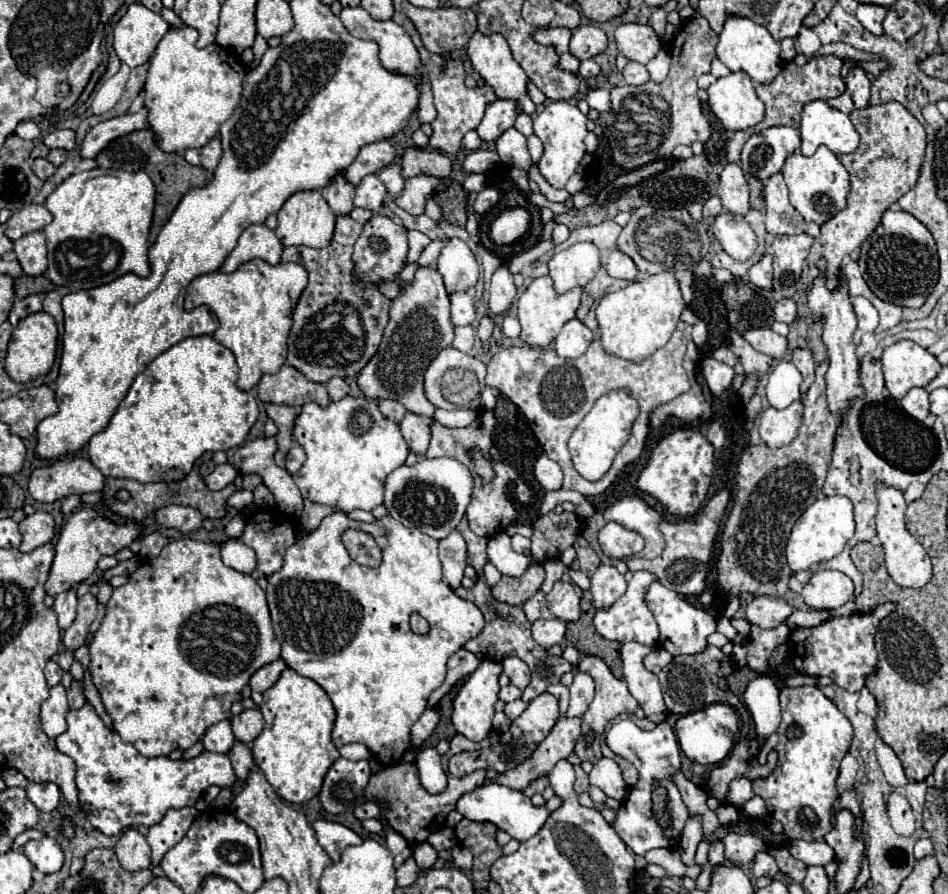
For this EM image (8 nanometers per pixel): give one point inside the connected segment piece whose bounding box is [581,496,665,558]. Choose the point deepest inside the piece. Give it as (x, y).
(631, 512)

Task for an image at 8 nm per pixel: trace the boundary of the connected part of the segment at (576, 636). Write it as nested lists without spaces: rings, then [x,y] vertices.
[[[581,600],[581,618],[577,622],[567,624],[565,638],[579,652],[583,652],[587,656],[599,656],[613,670],[613,676],[621,678],[621,670],[623,670],[621,656],[619,656],[621,644],[609,642],[595,632],[593,614],[595,614],[595,606],[589,600]]]

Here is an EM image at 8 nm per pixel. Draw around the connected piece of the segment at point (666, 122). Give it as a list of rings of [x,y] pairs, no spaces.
[[[695,16],[689,20],[673,38],[671,44],[671,70],[667,80],[663,82],[653,82],[649,80],[643,86],[615,86],[611,90],[611,112],[607,114],[605,120],[605,136],[609,140],[613,158],[617,164],[621,164],[625,170],[635,170],[641,168],[649,162],[661,160],[671,156],[673,148],[677,144],[687,144],[691,146],[693,142],[707,142],[711,136],[711,124],[701,112],[701,100],[697,96],[697,78],[705,72],[709,72],[711,60],[715,58],[715,44],[717,44],[717,34],[709,28],[707,20],[703,16]]]

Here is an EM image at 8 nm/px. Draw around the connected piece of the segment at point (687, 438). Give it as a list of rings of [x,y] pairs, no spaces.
[[[679,428],[671,436],[659,440],[653,450],[647,466],[643,468],[637,488],[655,500],[659,500],[669,514],[677,518],[687,518],[689,514],[697,514],[701,506],[705,506],[707,490],[713,474],[713,444],[693,428]]]

